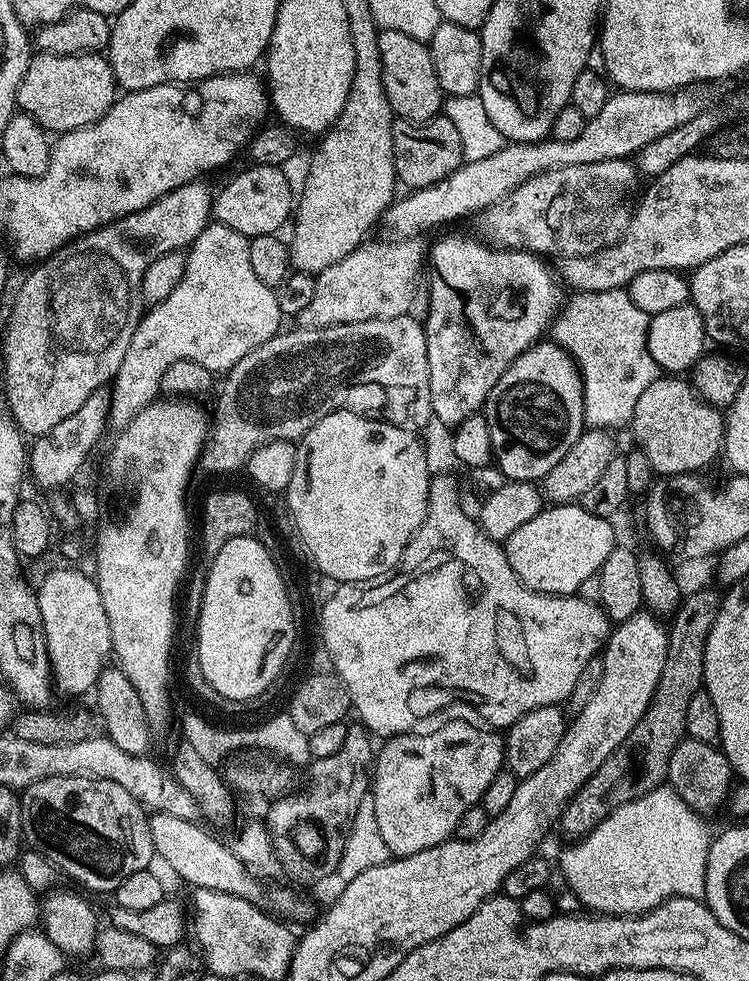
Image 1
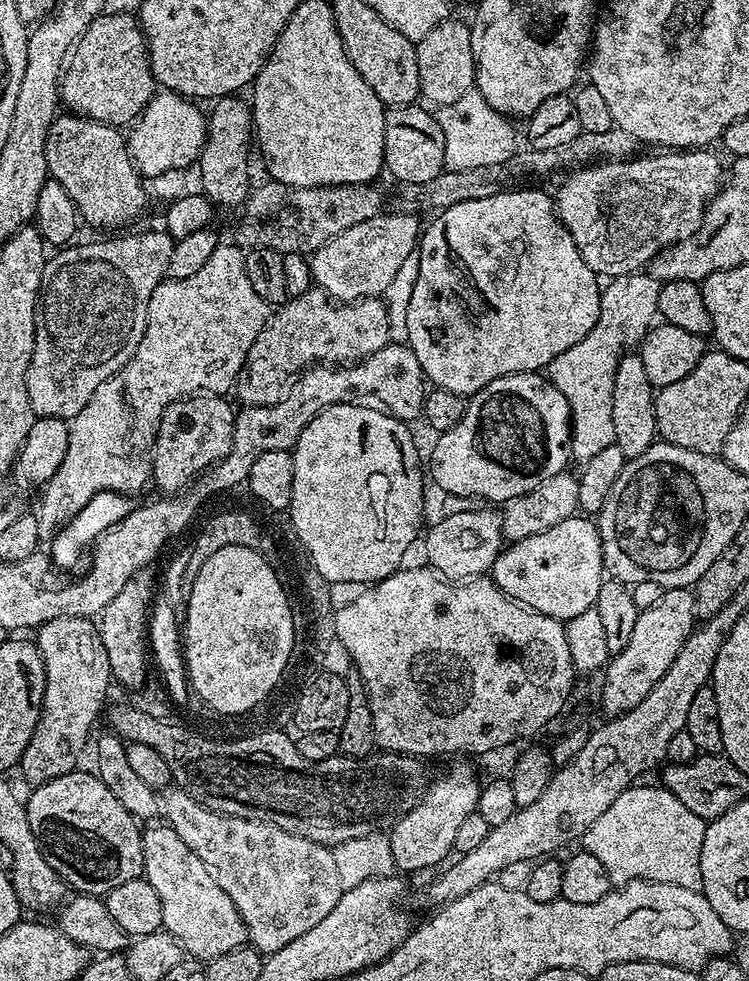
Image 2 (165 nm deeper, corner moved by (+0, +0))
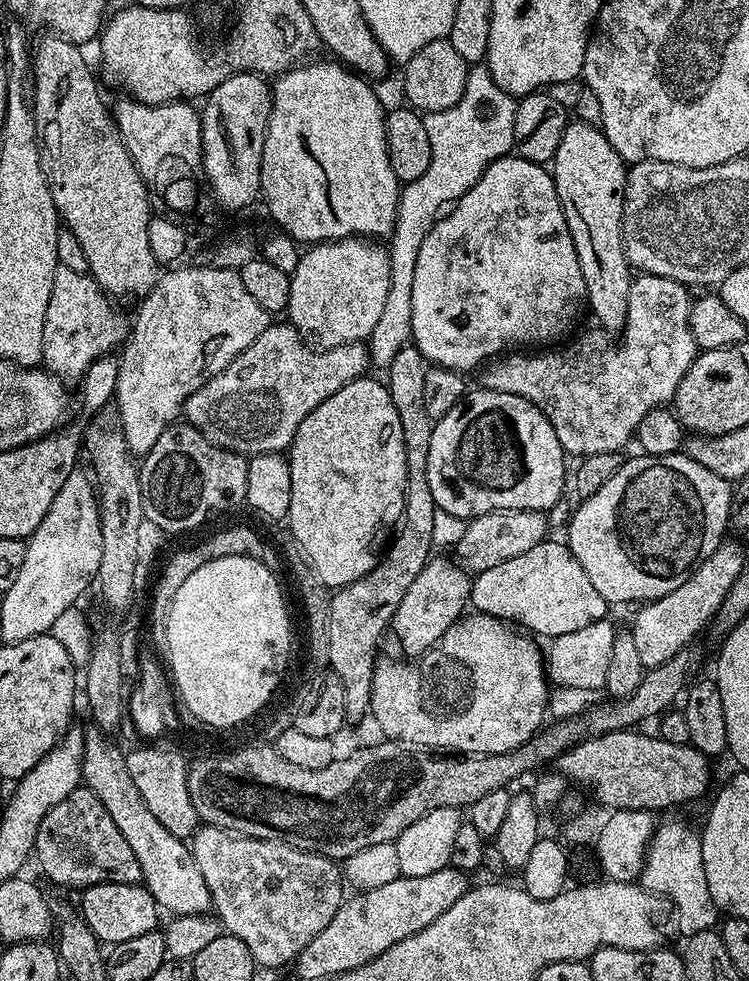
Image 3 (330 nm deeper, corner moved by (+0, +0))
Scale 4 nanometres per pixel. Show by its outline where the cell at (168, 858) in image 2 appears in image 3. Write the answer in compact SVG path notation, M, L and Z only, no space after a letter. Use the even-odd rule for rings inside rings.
M91 731L84 732L83 787L88 788L98 798L98 802L102 802L102 806L106 806L110 818L114 818L114 826L122 830L122 838L126 838L130 850L134 850L134 858L138 858L140 863L144 887L150 890L150 894L165 913L172 916L205 915L212 908L212 895L206 886L206 878L202 878L202 870L198 870L198 862L194 862L191 847L181 837L170 834L170 830L166 830L166 826L162 826L162 822L158 822L158 818L150 814L146 802L142 802L142 794L138 794L138 786L134 786L134 778L130 778L130 770L126 770L125 753L119 743L111 744L108 741L111 739L105 733Z

